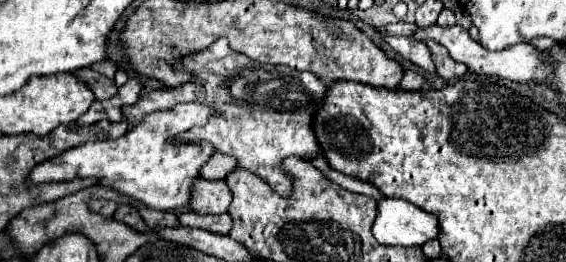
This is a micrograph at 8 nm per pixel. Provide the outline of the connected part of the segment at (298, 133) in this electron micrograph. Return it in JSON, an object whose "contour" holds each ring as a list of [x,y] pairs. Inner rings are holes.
{"contour":[[[218,38],[208,50],[200,50],[200,54],[192,54],[192,58],[184,58],[180,62],[184,70],[192,70],[196,78],[192,82],[184,82],[176,88],[158,88],[144,98],[140,98],[132,106],[124,106],[122,114],[128,122],[136,124],[138,116],[144,118],[152,110],[168,110],[180,102],[198,102],[204,106],[214,106],[216,114],[210,116],[206,126],[194,126],[192,130],[182,134],[182,142],[198,142],[208,140],[214,144],[214,150],[234,156],[240,168],[250,170],[252,174],[260,174],[262,180],[272,186],[274,192],[280,196],[290,196],[292,182],[290,178],[278,168],[280,162],[288,156],[312,158],[320,152],[318,140],[312,132],[312,116],[322,104],[326,86],[310,72],[296,72],[288,66],[274,66],[274,64],[260,64],[244,54],[230,50],[224,38]],[[252,70],[254,82],[248,80],[252,92],[244,92],[242,98],[230,92],[230,84],[236,78],[246,78],[244,72]]]}

